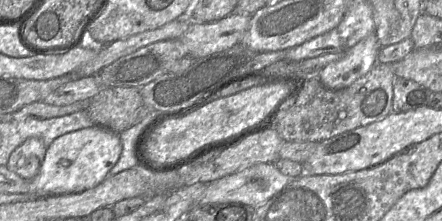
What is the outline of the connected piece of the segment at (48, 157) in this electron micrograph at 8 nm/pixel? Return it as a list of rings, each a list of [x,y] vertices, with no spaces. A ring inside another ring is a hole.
[[[93,125],[57,137],[47,147],[37,175],[30,180],[30,200],[78,193],[97,186],[108,176],[121,153],[119,134],[102,126]]]

